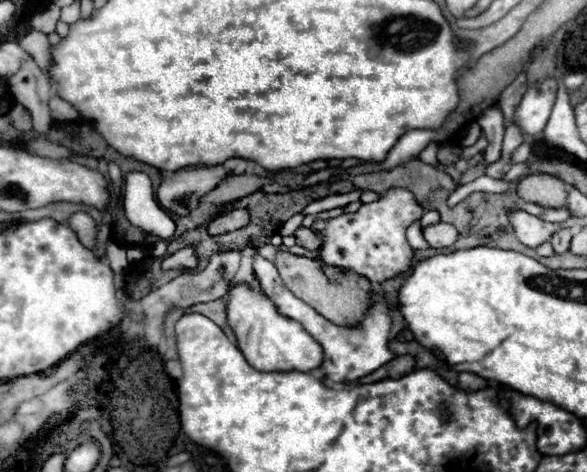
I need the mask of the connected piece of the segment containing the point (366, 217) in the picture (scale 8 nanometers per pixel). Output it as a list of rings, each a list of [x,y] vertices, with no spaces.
[[[390,189],[378,201],[364,203],[356,213],[342,213],[336,219],[316,221],[312,225],[312,229],[320,231],[322,237],[324,237],[322,251],[320,251],[320,259],[324,263],[346,267],[346,269],[354,269],[356,273],[364,275],[370,281],[384,281],[384,279],[390,279],[390,277],[394,277],[394,275],[410,269],[410,261],[412,261],[414,249],[406,241],[406,227],[412,221],[420,219],[420,217],[422,217],[422,207],[416,203],[416,199],[412,197],[410,191],[406,191],[406,189]]]

